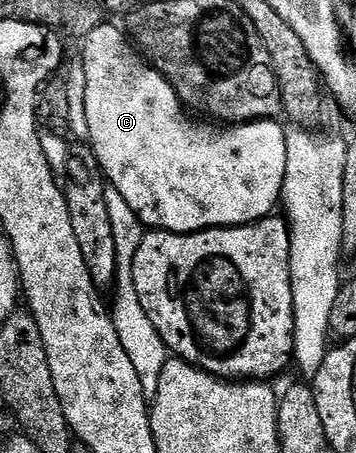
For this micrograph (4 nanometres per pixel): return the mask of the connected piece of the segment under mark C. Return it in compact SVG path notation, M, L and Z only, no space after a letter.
M104 21L81 40L84 109L88 113L90 134L88 146L100 161L107 184L115 187L120 197L132 205L132 213L136 213L147 228L177 235L207 231L210 227L240 227L267 218L282 198L288 165L287 128L274 119L215 125L191 117L170 82L142 58L127 32L118 27Z

